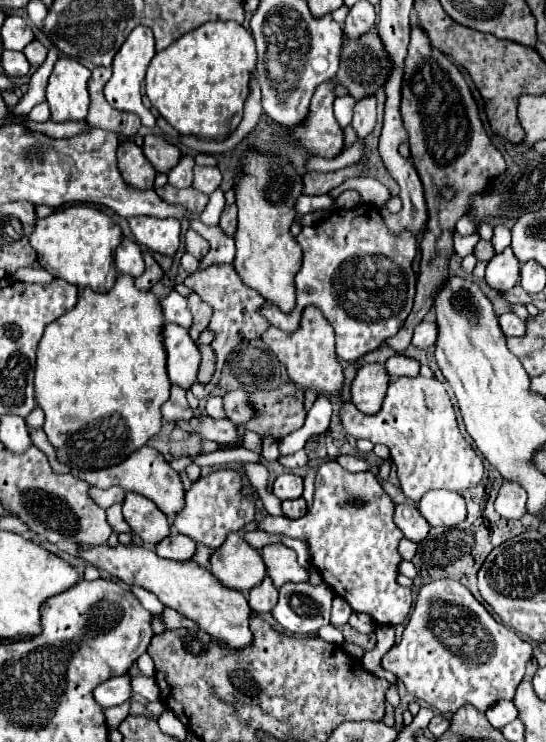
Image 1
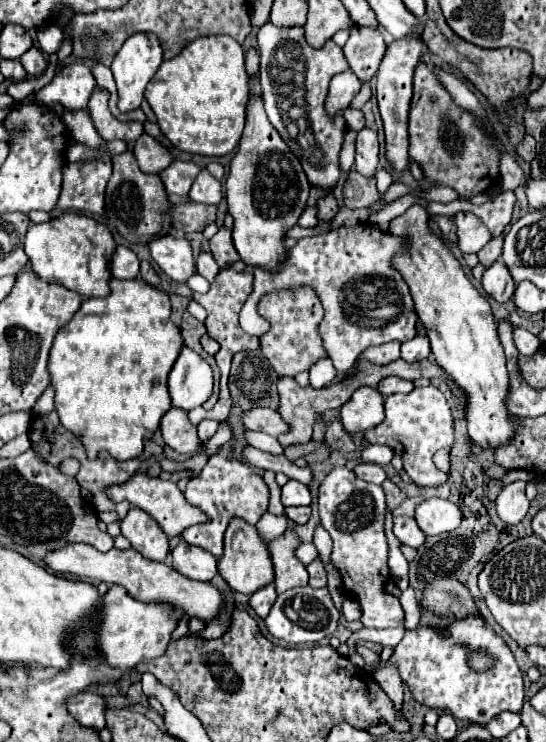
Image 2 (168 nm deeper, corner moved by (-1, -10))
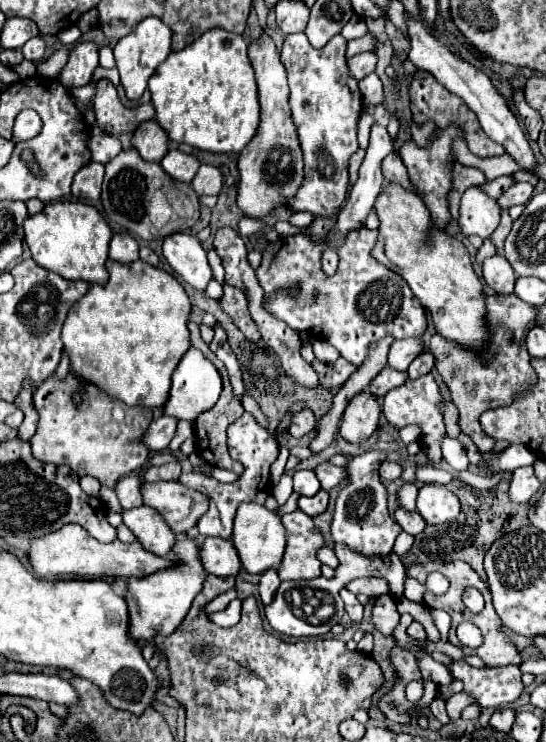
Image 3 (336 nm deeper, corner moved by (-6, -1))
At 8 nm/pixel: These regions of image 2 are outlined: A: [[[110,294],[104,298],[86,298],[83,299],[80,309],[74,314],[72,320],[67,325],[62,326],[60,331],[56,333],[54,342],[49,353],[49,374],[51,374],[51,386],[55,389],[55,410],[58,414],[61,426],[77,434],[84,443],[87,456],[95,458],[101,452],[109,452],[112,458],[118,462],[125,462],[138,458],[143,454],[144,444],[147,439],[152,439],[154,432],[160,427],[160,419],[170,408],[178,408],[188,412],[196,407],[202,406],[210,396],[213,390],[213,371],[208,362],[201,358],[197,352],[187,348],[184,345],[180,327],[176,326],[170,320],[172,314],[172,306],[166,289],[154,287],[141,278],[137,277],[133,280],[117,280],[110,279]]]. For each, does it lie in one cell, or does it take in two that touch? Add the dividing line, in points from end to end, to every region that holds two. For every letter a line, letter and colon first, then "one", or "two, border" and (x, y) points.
A: two, border (184, 345), (179, 350), (166, 381), (168, 396), (172, 406)

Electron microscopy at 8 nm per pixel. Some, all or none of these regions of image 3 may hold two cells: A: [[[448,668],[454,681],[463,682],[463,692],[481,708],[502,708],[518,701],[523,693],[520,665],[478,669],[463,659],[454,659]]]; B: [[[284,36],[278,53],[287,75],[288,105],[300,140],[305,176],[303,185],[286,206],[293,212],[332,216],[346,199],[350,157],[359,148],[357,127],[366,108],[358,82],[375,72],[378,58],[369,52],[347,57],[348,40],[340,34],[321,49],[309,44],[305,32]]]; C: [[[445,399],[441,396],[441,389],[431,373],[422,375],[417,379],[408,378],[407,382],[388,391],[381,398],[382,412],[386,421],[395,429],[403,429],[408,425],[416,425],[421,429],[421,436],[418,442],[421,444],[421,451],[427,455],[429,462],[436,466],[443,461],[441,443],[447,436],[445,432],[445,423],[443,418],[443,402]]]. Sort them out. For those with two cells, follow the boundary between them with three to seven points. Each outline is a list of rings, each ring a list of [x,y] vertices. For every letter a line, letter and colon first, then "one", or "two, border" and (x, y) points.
A: one
B: two, border (348, 57), (345, 61), (348, 74), (358, 81)
C: one

